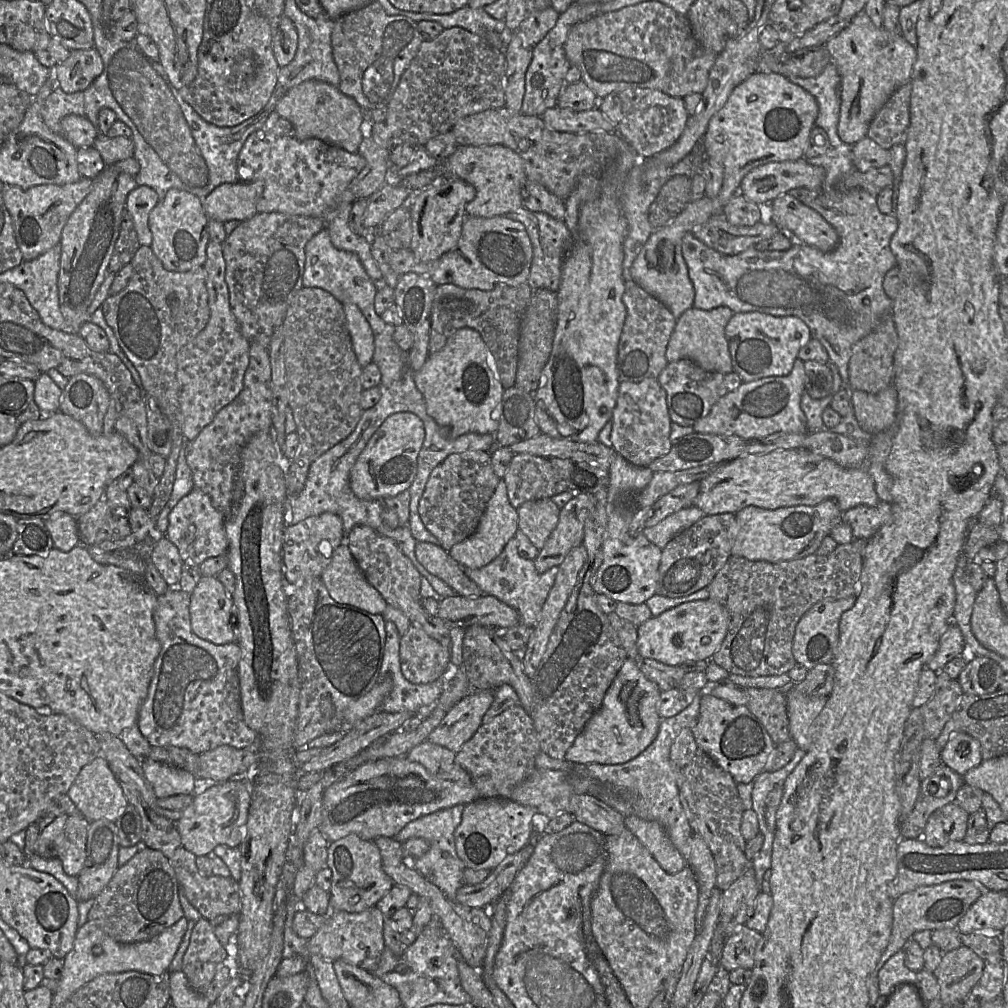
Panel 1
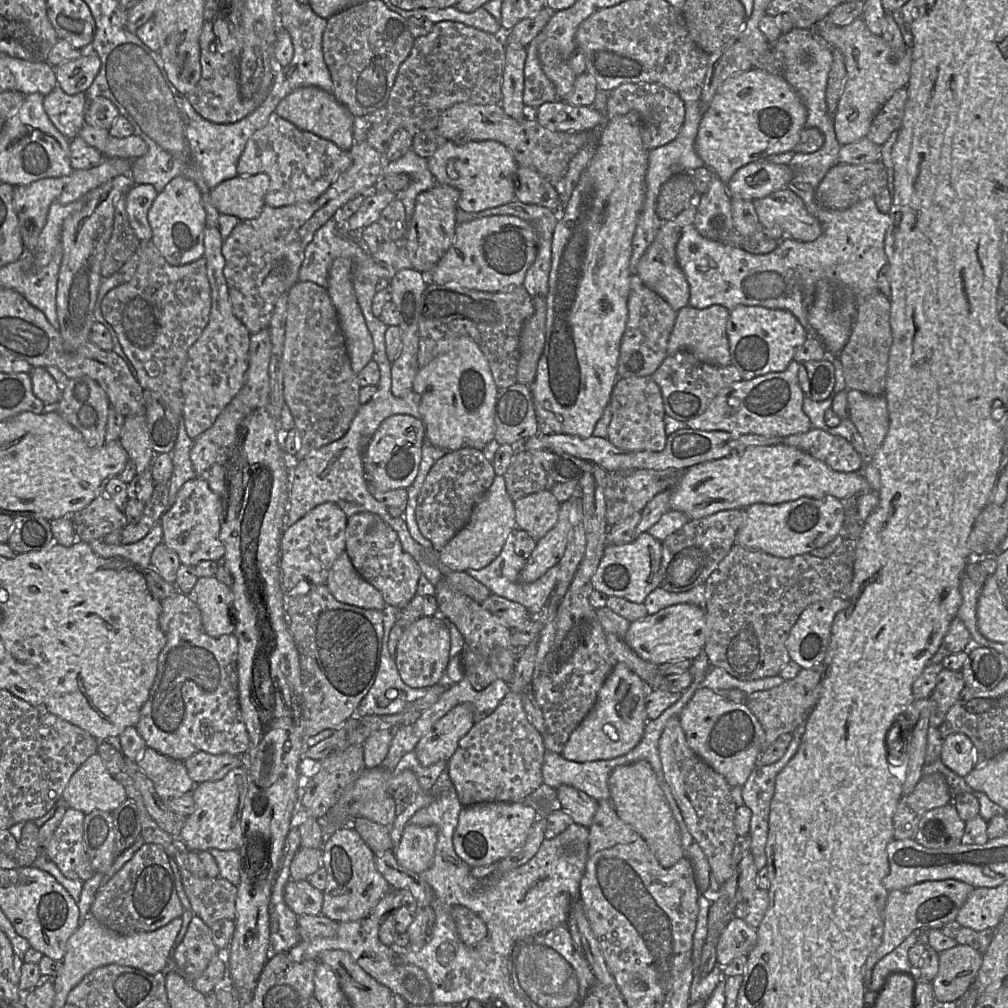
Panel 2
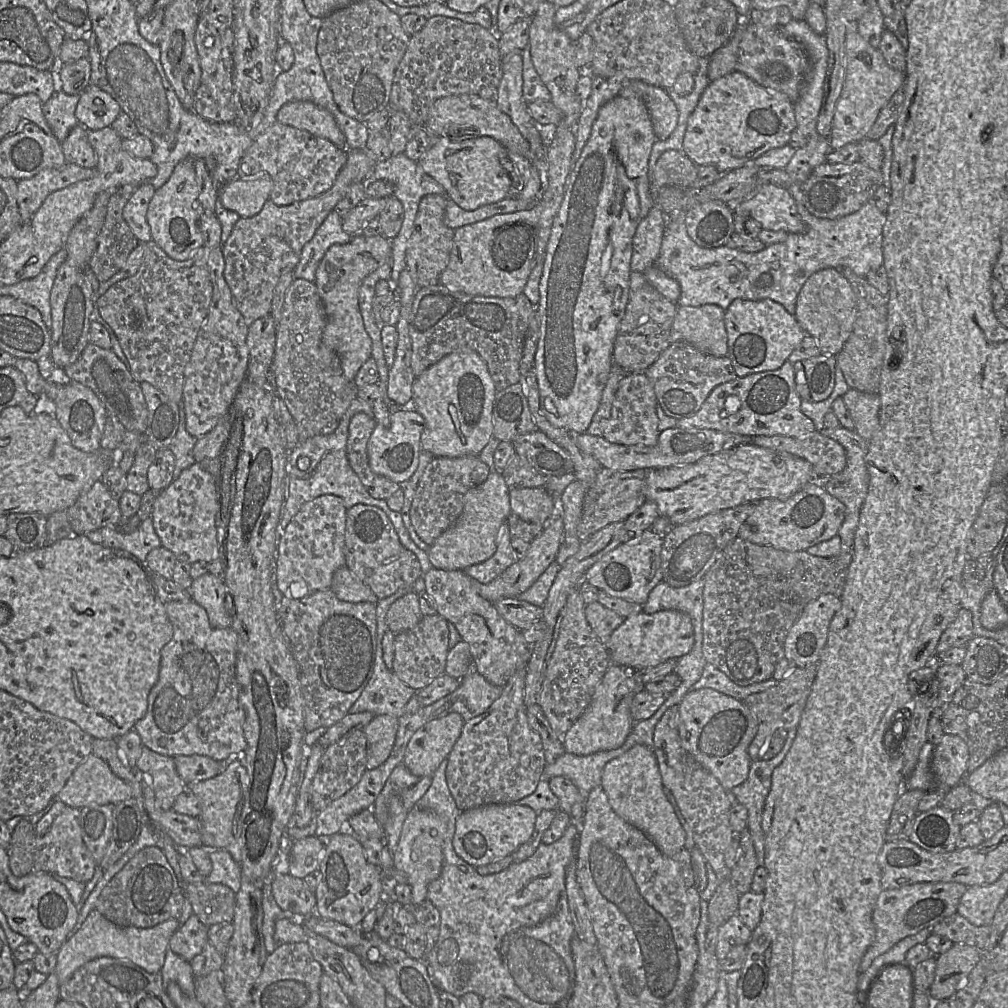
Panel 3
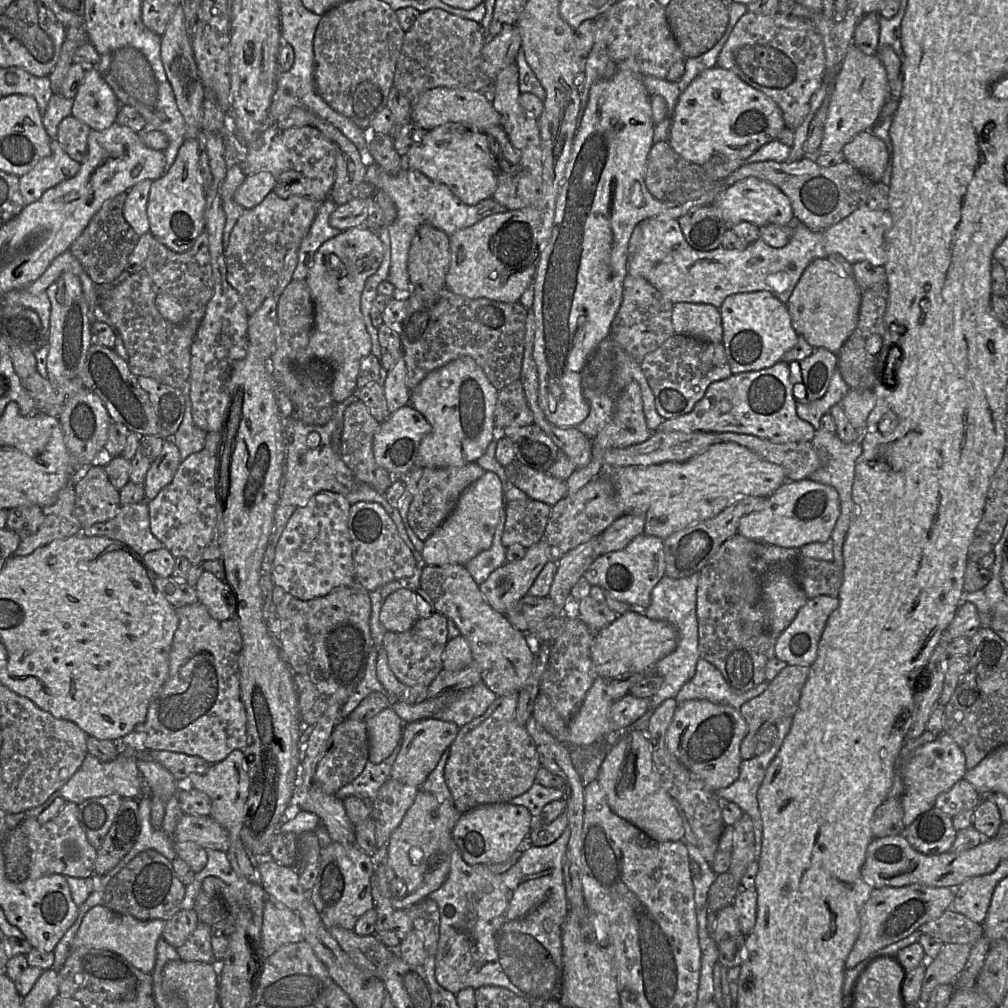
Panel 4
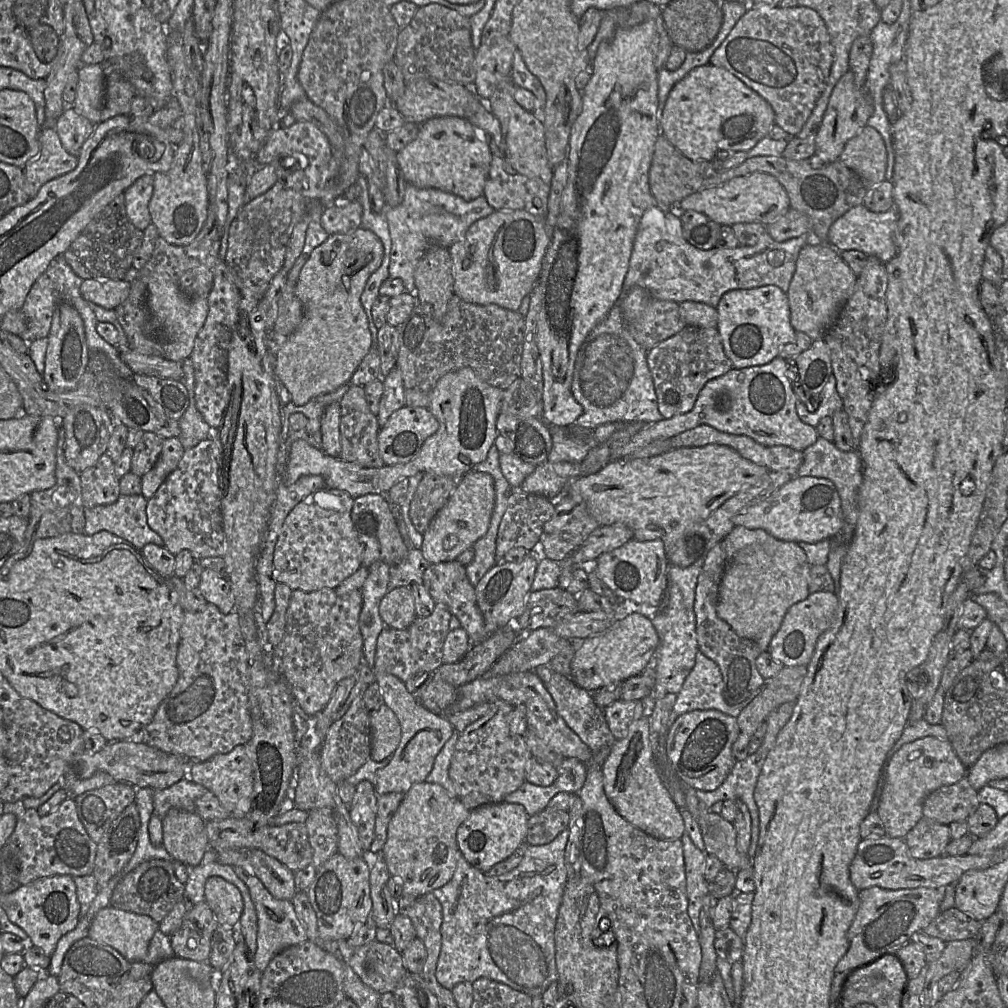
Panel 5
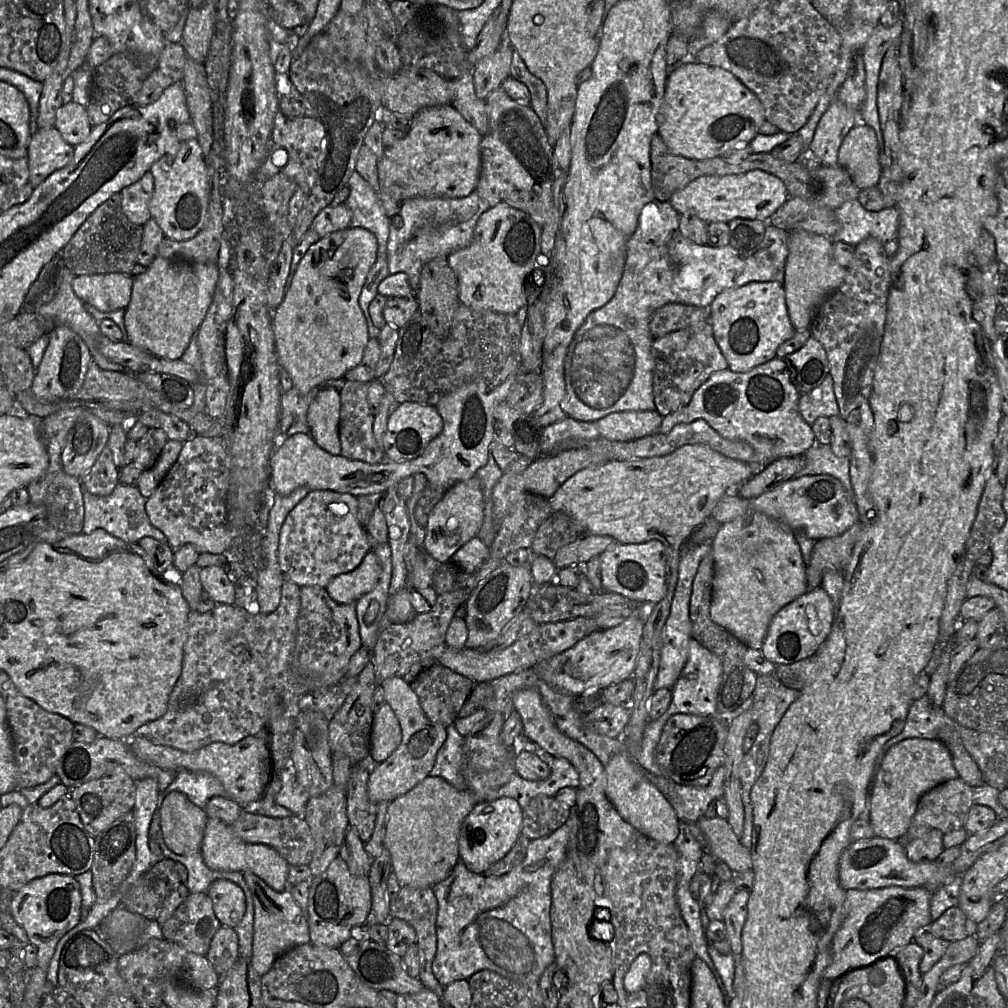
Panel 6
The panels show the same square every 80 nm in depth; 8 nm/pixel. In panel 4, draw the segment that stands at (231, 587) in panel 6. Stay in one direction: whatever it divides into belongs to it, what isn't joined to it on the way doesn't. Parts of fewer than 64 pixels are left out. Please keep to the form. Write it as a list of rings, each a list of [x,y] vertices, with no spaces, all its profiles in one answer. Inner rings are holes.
[[[205,570],[195,588],[199,602],[206,606],[214,619],[223,621],[234,617],[235,598],[231,598],[230,585],[226,581],[221,581],[213,573]]]

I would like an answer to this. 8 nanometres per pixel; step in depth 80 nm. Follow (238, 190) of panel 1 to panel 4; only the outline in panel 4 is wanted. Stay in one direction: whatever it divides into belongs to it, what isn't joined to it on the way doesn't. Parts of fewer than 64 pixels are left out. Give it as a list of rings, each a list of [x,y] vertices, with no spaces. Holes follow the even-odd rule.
[[[262,171],[245,178],[234,194],[234,200],[244,209],[260,204],[273,191],[275,179],[268,171]]]

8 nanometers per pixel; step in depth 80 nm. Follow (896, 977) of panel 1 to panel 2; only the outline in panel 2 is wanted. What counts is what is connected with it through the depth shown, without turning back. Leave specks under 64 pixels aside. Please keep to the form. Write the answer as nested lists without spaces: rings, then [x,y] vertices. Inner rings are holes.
[[[915,930],[898,947],[875,964],[868,990],[880,992],[892,973],[904,973],[918,981],[916,969],[911,966],[908,959],[908,950],[920,941],[925,931],[927,930]]]

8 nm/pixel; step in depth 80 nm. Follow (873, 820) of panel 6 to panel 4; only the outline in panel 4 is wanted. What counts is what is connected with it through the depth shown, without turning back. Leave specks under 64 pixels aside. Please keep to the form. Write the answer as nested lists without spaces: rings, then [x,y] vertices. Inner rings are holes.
[[[941,733],[935,740],[916,748],[902,768],[904,792],[901,802],[904,826],[909,826],[919,815],[933,808],[938,795],[964,778],[966,771],[965,754],[948,734]]]

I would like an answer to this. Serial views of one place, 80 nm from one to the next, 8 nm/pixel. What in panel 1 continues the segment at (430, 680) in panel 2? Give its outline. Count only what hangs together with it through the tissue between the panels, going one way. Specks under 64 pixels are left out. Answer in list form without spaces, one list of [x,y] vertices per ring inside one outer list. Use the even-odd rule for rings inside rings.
[[[411,624],[400,640],[401,671],[409,682],[426,684],[439,679],[450,663],[450,650]]]

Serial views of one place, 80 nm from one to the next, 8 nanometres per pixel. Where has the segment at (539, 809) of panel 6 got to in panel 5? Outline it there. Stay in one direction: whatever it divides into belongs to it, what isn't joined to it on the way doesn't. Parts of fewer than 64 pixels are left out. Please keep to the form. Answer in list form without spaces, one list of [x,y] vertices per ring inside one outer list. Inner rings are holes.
[[[545,808],[529,816],[525,842],[528,845],[544,845],[554,840],[569,824],[569,813]]]

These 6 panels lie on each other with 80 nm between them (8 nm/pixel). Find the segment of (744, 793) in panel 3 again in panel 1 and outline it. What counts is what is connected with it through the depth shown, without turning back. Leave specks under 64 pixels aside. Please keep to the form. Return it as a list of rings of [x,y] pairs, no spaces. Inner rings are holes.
[[[797,748],[793,758],[784,767],[776,771],[763,770],[753,780],[753,810],[757,814],[759,832],[767,844],[774,841],[776,812],[783,797],[785,780],[804,755],[805,751]]]

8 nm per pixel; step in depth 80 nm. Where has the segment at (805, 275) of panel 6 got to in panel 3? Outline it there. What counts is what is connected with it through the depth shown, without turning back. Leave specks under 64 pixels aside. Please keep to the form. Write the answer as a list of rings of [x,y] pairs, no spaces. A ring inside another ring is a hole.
[[[825,268],[804,283],[794,316],[805,333],[816,340],[822,353],[837,356],[853,331],[857,312],[857,298],[849,281],[836,268]]]

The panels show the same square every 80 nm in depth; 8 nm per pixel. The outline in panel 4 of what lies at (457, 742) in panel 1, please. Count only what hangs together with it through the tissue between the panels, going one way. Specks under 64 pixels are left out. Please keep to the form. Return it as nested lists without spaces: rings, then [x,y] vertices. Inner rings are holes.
[[[434,717],[405,723],[402,729],[400,751],[392,765],[390,778],[407,785],[421,787],[428,775],[437,766],[442,754],[455,741],[459,729],[454,722]]]

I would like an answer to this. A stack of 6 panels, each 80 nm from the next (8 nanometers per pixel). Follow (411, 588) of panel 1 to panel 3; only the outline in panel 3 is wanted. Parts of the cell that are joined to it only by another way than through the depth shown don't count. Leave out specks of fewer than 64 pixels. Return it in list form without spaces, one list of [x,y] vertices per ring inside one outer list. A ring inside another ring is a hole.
[[[356,504],[347,510],[344,554],[346,566],[378,599],[411,588],[423,575],[416,555],[401,544],[388,516],[375,506]]]

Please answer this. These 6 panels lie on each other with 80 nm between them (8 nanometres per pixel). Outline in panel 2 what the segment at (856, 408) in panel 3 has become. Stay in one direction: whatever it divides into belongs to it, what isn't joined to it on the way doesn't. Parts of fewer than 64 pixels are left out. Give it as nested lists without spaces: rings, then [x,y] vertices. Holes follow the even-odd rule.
[[[848,389],[850,419],[863,438],[867,450],[866,464],[871,464],[875,452],[883,443],[889,428],[887,401],[882,395],[868,395]]]

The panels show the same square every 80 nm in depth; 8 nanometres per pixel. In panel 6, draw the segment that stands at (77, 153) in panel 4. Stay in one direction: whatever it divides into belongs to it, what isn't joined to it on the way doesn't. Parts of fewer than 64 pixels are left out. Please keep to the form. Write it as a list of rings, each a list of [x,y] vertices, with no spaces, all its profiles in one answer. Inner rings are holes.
[[[74,101],[63,104],[57,110],[54,127],[73,147],[85,141],[93,128],[86,107]]]

